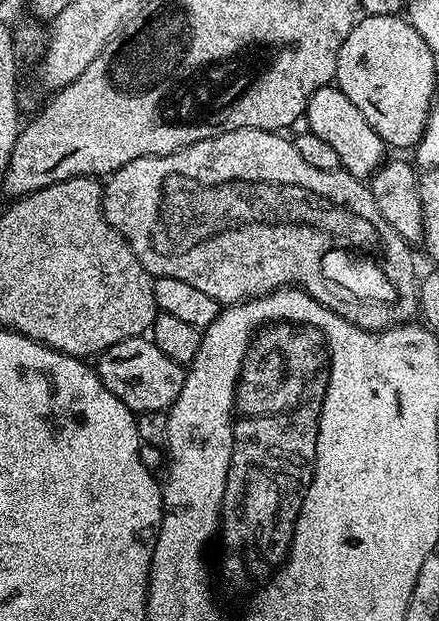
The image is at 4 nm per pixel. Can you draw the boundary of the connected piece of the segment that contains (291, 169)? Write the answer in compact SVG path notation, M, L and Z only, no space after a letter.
M237 129L221 133L215 137L209 137L203 141L197 141L195 145L189 145L183 149L177 149L174 153L160 155L159 157L145 157L144 159L132 159L124 167L120 167L115 173L109 174L102 192L102 210L108 219L108 223L114 230L122 236L132 247L136 259L145 267L146 272L151 277L171 277L172 279L181 279L183 283L189 283L191 287L196 287L204 291L204 295L212 295L219 306L236 305L240 301L249 301L252 297L262 297L265 293L273 293L276 289L285 289L287 287L300 288L304 290L309 297L322 297L322 285L318 285L318 273L322 270L322 257L328 251L332 251L330 245L334 245L334 225L346 225L346 213L334 213L334 201L338 205L350 205L350 217L354 217L354 205L362 201L362 225L374 225L374 241L382 245L386 252L380 256L383 266L390 265L410 265L414 257L410 254L411 246L380 215L380 207L376 207L376 199L370 193L369 184L363 178L353 177L351 173L340 168L336 171L319 171L317 167L311 167L296 151L293 140L281 132L270 132L267 129Z

